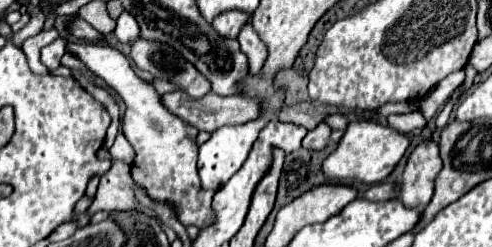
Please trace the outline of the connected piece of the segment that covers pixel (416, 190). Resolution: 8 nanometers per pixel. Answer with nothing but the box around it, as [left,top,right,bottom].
[401,141,441,207]

